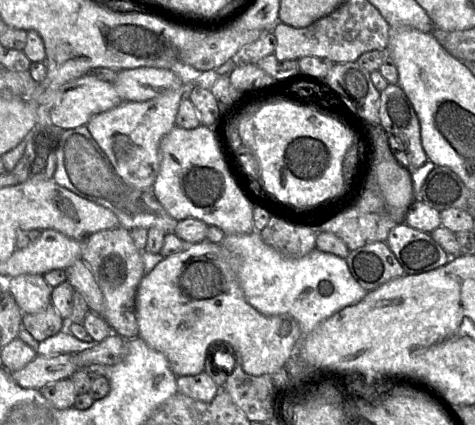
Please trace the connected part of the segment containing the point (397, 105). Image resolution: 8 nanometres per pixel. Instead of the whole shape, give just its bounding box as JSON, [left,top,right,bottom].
[379,84,428,169]

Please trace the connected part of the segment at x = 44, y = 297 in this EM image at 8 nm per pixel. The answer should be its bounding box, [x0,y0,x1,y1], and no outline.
[9,274,52,314]

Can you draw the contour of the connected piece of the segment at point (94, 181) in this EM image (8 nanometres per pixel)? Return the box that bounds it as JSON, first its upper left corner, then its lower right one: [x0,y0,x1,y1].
[52,125,178,234]

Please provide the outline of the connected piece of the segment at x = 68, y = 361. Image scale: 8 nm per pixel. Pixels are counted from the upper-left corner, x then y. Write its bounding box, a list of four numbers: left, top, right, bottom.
[11,354,77,390]

